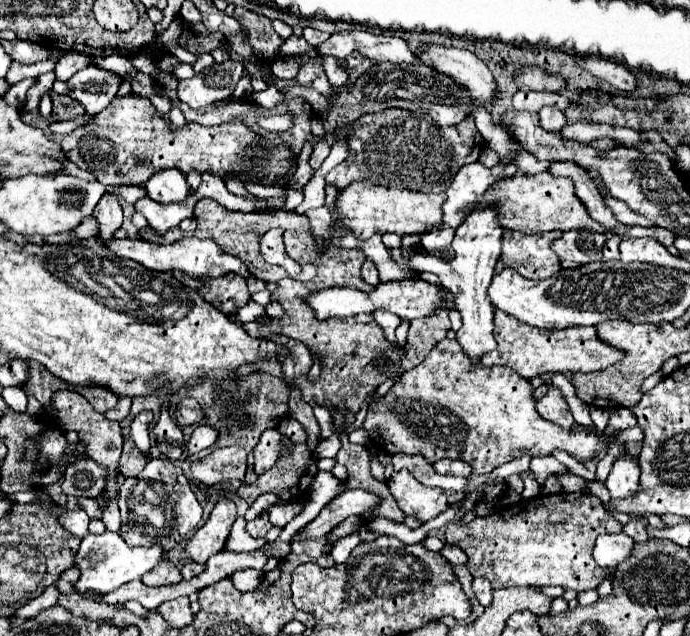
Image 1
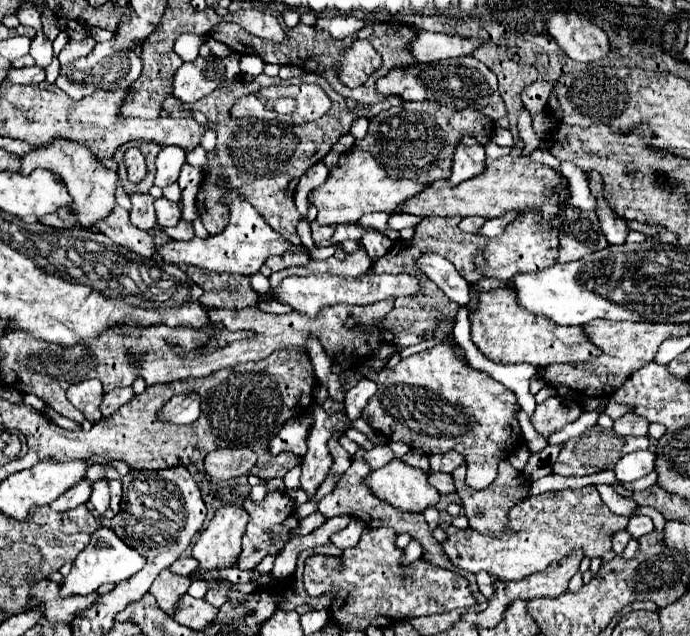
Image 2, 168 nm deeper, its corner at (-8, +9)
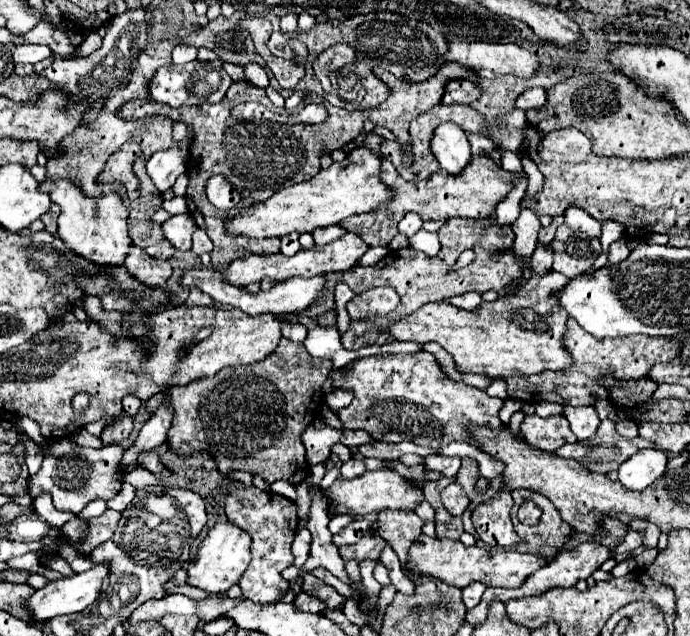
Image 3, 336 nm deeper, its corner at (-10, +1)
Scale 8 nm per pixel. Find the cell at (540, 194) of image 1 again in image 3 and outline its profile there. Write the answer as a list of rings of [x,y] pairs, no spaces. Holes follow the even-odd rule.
[[[364,139],[364,147],[370,149],[372,153],[378,155],[380,159],[380,179],[386,187],[390,187],[394,191],[394,197],[388,203],[378,205],[376,209],[364,213],[364,215],[354,215],[346,221],[340,223],[342,229],[346,231],[354,231],[358,235],[362,235],[364,243],[374,247],[374,245],[382,245],[388,247],[392,237],[398,233],[398,223],[400,219],[408,213],[414,211],[422,217],[422,221],[444,221],[444,219],[452,219],[452,217],[470,217],[470,219],[482,219],[482,217],[490,217],[496,211],[496,205],[500,201],[506,199],[506,195],[512,189],[512,173],[504,171],[498,163],[494,163],[490,157],[486,155],[472,155],[472,161],[458,173],[458,175],[450,175],[448,171],[436,171],[432,173],[426,181],[404,181],[394,165],[384,159],[380,155],[378,143]]]

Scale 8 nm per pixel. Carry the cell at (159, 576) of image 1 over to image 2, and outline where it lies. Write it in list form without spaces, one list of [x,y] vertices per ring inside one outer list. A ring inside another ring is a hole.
[[[164,569],[160,571],[160,575],[156,577],[156,581],[152,583],[150,587],[150,593],[156,597],[158,605],[164,609],[164,611],[170,611],[170,615],[174,613],[174,605],[176,605],[176,599],[180,595],[184,595],[190,587],[190,579],[188,577],[182,577],[182,575],[174,575],[170,569]]]

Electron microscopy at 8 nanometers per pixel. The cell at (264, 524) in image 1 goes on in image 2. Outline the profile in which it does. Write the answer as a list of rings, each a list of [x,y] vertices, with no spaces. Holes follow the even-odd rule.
[[[280,491],[268,493],[262,503],[252,503],[248,499],[248,495],[246,495],[244,497],[244,509],[248,511],[250,521],[248,521],[246,533],[242,537],[242,555],[238,559],[238,567],[240,569],[254,569],[262,561],[264,555],[268,555],[268,553],[280,553],[280,549],[288,541],[288,529],[282,527],[282,521],[288,515],[292,515],[294,501],[286,493],[280,493]]]

